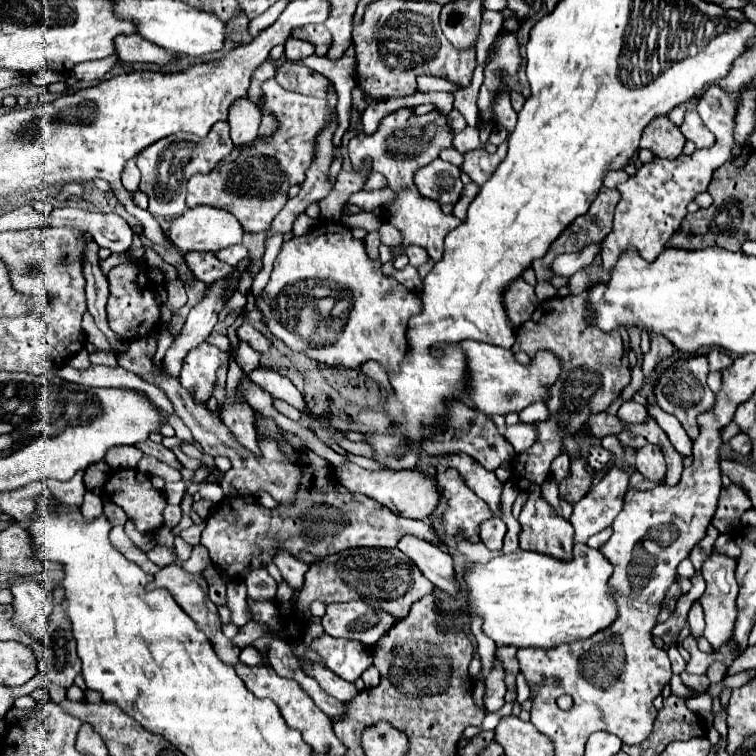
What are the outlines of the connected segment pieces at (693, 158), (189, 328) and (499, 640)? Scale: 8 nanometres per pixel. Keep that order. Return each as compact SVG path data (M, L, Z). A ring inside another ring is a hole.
M717 84L711 86L703 98L699 100L697 112L703 123L715 134L715 146L709 150L695 150L693 154L679 154L673 160L661 160L653 158L653 162L643 164L633 176L629 176L627 182L619 184L617 190L621 194L621 200L615 208L615 220L613 230L607 235L605 242L602 242L601 257L602 264L599 268L593 269L593 265L587 266L569 280L571 294L585 292L595 283L606 283L610 279L611 266L617 262L617 258L623 254L623 250L629 250L635 246L635 250L645 260L655 260L663 248L665 242L671 238L671 234L681 226L681 220L688 214L687 204L695 200L697 194L707 192L707 186L713 178L713 172L723 166L727 160L731 160L731 148L733 148L733 118L737 110L737 94L725 94Z
M229 278L209 286L207 296L195 304L183 324L181 334L173 340L171 348L167 350L167 354L163 356L163 366L165 366L165 374L169 374L169 378L177 378L179 370L181 370L181 362L185 358L185 354L193 348L197 348L201 342L205 342L205 338L213 332L213 326L217 324L217 314L225 308L227 300L223 298L225 292L225 282Z
M585 544L573 546L571 560L559 560L539 552L517 550L513 554L499 554L489 564L475 564L467 576L467 596L469 596L469 614L483 618L483 632L497 646L541 646L553 648L557 644L575 642L591 638L593 634L611 626L617 618L617 604L613 598L613 590L609 588L609 578L613 574L613 566L607 558Z

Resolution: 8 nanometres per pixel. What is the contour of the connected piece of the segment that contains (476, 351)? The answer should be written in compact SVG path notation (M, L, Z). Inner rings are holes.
M463 342L461 344L467 354L469 366L469 398L475 402L477 410L483 414L501 414L507 416L511 412L521 412L533 402L547 402L549 400L549 386L561 374L561 362L551 350L539 350L529 364L521 364L515 360L511 350L505 350L495 344L485 342Z

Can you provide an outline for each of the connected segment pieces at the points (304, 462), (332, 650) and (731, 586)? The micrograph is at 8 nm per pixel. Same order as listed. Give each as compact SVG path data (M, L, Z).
M297 450L297 454L289 458L299 462L305 470L295 504L279 504L275 510L267 510L253 496L247 494L225 498L207 518L207 526L201 534L201 544L209 550L211 562L219 564L227 576L243 578L249 568L263 568L267 562L273 560L277 546L285 546L291 554L307 564L313 564L317 562L317 558L325 558L351 546L393 548L397 546L399 538L407 534L445 550L441 538L435 534L431 524L423 520L403 518L381 506L373 498L345 490L345 486L341 486L337 478L325 468L327 462L311 450Z
M321 634L319 638L313 638L313 650L319 654L325 668L347 682L355 682L373 662L369 648L363 642L349 638Z
M715 548L711 550L709 558L703 562L701 566L701 574L703 580L707 584L703 596L699 598L701 606L703 606L703 614L705 614L705 638L709 640L709 644L717 650L719 646L723 646L725 642L729 642L731 634L733 634L733 626L735 626L735 618L737 618L737 606L735 606L735 598L737 598L737 582L735 582L735 560L731 556L725 556L721 552L717 552Z

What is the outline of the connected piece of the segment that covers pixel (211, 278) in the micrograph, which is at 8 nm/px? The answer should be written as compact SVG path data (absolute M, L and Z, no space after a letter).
M189 252L185 254L185 262L195 274L197 280L205 282L217 282L217 278L225 278L225 274L231 274L235 268L217 260L215 254L205 254L205 252Z

